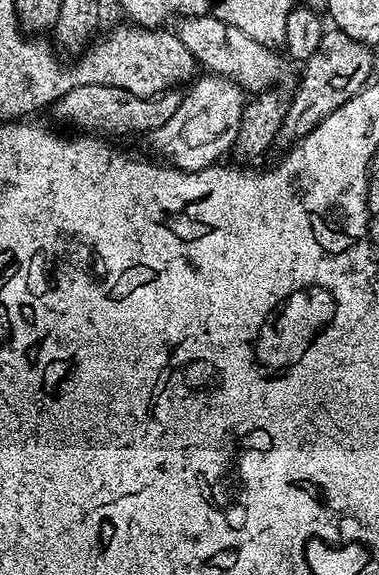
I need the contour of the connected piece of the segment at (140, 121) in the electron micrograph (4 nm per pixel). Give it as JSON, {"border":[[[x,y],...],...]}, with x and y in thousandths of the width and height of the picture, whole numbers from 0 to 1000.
{"border":[[[232,148],[198,151],[177,158],[135,184],[135,195],[161,210],[195,217],[195,226],[232,228],[245,235],[290,235],[288,231],[372,231],[391,235],[409,221],[430,221],[451,200],[472,188],[480,163],[464,153],[438,155],[404,169],[346,165],[325,151],[301,148]]]}

